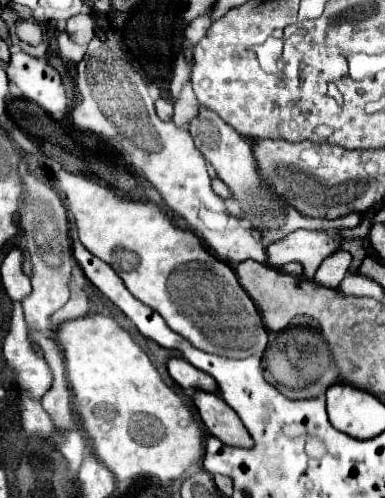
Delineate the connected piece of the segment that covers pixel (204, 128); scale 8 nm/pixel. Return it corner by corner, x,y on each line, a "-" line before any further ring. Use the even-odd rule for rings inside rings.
199,106
199,116
195,120
191,120
189,124
189,132
195,140
197,150
205,156
205,160
217,170
219,178
229,186
229,190
233,192
233,198
243,206
243,210
247,212
245,218
253,224
253,228
257,228
259,232
267,232
267,230
283,230
283,234
289,234
293,230
299,228
313,228
313,230
331,230
331,222
329,220
321,220
321,218
305,218
301,216
297,210
281,204
279,198
271,198
275,196
271,190
267,190
259,176
257,176
257,168
253,162
253,154
251,154
251,146
249,142
237,134
229,124
225,124
219,114
215,114
213,110

